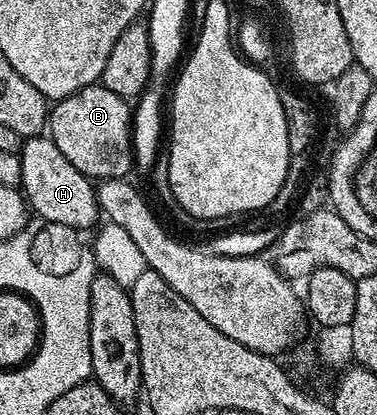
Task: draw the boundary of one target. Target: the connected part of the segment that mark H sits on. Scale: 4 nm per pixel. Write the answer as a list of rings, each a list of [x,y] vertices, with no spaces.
[[[49,136],[28,137],[23,140],[20,171],[22,172],[20,189],[35,218],[51,225],[63,225],[75,231],[90,228],[93,230],[99,224],[100,210],[95,182],[80,171],[76,171],[76,167],[72,167],[72,163],[64,159],[64,155],[60,155],[60,147],[56,147],[56,143],[51,141]]]

